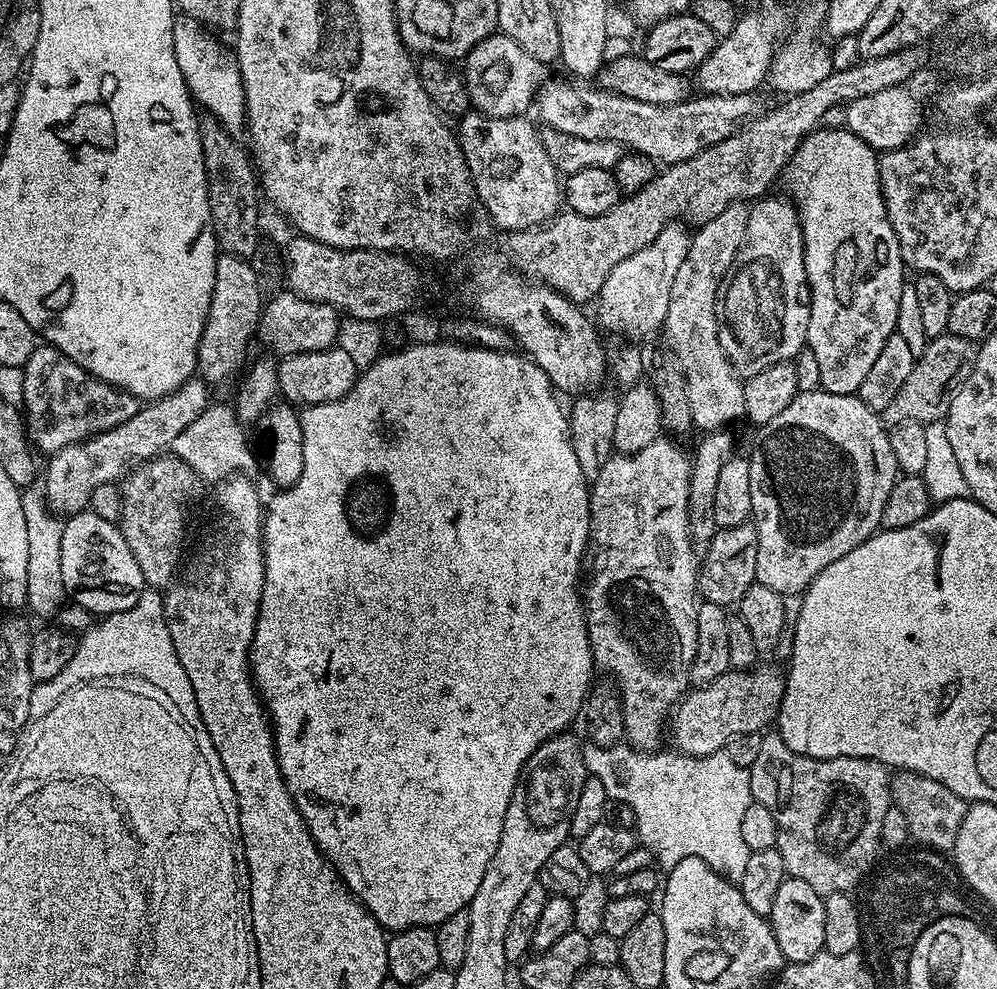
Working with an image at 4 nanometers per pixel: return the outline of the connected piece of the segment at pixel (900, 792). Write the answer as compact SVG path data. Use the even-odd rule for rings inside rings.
M897 771L891 777L890 783L892 786L892 804L898 810L902 810L902 814L906 814L906 826L908 827L909 837L913 841L917 840L920 843L917 845L927 846L932 850L951 850L956 844L958 828L962 826L962 818L968 809L966 801L958 798L958 794L946 790L946 786L942 786L942 782L934 782L917 772Z

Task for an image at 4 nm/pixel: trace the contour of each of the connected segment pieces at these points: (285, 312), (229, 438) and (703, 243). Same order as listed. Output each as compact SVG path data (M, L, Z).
M283 290L272 301L265 303L260 318L259 335L273 348L277 357L293 356L310 350L331 348L337 343L341 313L329 304L308 300L291 290Z
M212 402L200 411L194 422L190 422L178 434L178 438L174 438L170 452L182 462L186 462L186 466L190 466L190 470L196 473L201 481L223 482L237 474L252 474L248 472L257 471L258 460L254 455L253 445L244 437L244 432L245 425L236 417L235 407L231 403Z
M737 202L726 206L718 218L710 218L710 222L699 225L691 233L688 241L688 253L674 274L674 284L670 286L670 306L666 306L666 318L662 325L663 339L667 347L676 355L676 361L682 366L686 378L686 394L690 394L690 414L692 423L705 433L727 429L736 419L744 416L744 385L732 363L726 358L722 346L718 342L718 322L716 321L716 295L720 289L722 278L730 270L734 258L740 253L746 238L746 222L748 208Z

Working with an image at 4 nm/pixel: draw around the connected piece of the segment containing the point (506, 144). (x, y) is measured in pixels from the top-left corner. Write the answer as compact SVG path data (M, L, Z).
M468 110L458 120L460 149L472 175L476 196L488 212L489 221L495 227L497 224L498 227L504 228L505 233L521 232L527 228L547 224L562 208L561 173L556 171L554 162L550 162L550 154L546 154L542 146L537 125L532 125L528 119L527 115L498 118L488 116L485 112Z

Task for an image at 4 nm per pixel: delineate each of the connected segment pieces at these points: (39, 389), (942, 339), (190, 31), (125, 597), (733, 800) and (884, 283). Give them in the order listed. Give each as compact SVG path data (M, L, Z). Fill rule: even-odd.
M41 343L33 350L23 369L22 415L26 421L26 435L44 454L97 436L122 422L130 422L130 418L134 418L142 407L142 401L137 396L99 380L51 344Z
M951 334L931 337L922 354L916 357L906 382L902 382L902 390L898 390L898 394L894 394L894 402L884 408L882 419L885 425L895 426L915 420L917 424L927 426L943 421L957 388L968 377L972 363L976 361L976 349L977 345L966 338Z
M183 14L173 19L172 33L174 34L174 58L178 58L178 70L182 70L182 78L193 101L201 109L204 107L208 111L205 113L211 119L218 121L227 132L243 133L246 128L244 119L246 94L235 51L229 45L227 48L226 45L219 44L215 40L217 37L209 29L194 18Z
M91 510L67 517L63 525L62 582L71 603L93 614L130 610L146 585L142 570L134 554L130 554L130 546L126 546L126 538L119 527L106 518L98 518Z
M624 742L613 748L589 743L583 749L584 765L589 776L602 782L610 800L625 803L634 810L634 835L652 852L661 869L670 869L682 858L693 856L702 858L725 880L739 882L749 854L742 838L742 814L746 814L746 806L754 803L749 769L734 766L723 751L709 756L673 755L664 751L653 754Z
M817 127L816 131L809 133L804 140L801 140L798 150L790 158L788 165L782 173L782 184L788 187L787 195L796 206L796 213L800 216L802 226L802 242L804 243L804 265L808 275L808 288L812 291L812 309L810 310L810 322L808 323L808 342L806 347L814 354L814 359L818 362L818 378L820 388L830 394L846 394L851 396L859 393L866 374L874 367L874 362L878 358L878 353L882 350L886 338L896 331L898 322L898 298L902 296L902 290L906 283L906 265L898 238L894 234L894 226L890 226L890 218L886 214L886 202L882 198L882 186L880 185L880 162L877 149L870 147L862 138L858 138L853 132L849 132L847 127L824 128Z

